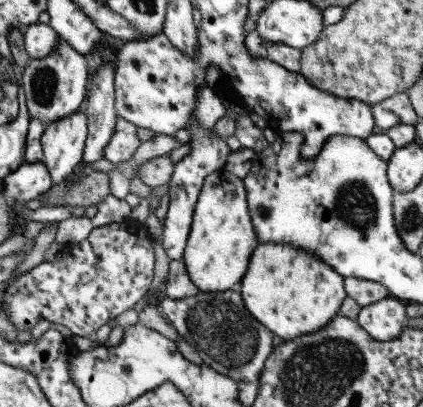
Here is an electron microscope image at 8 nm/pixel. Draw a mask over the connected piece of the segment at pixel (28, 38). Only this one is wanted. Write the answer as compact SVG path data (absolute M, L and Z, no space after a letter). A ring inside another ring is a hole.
M41 22L30 24L22 32L26 51L32 60L49 56L60 39L50 24Z

